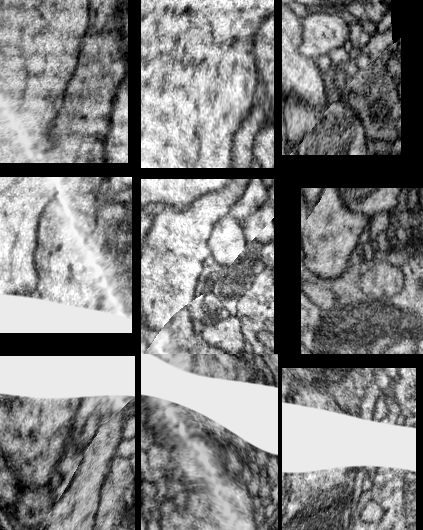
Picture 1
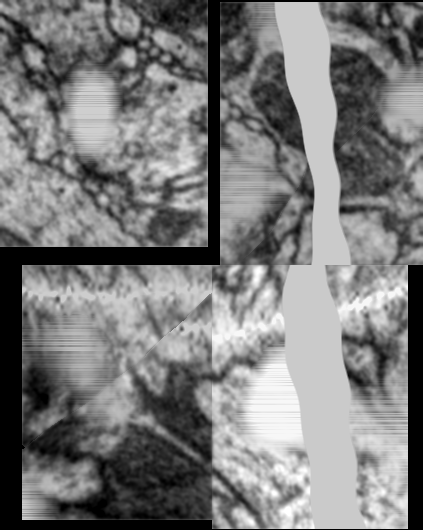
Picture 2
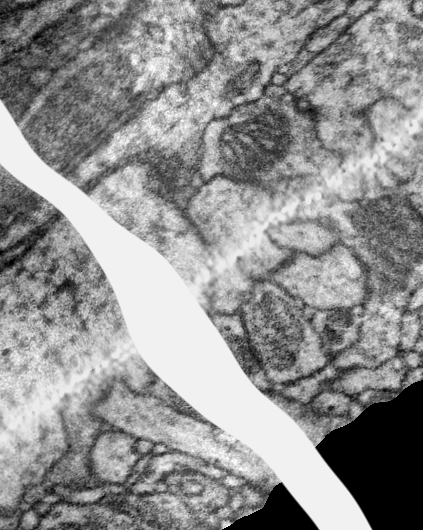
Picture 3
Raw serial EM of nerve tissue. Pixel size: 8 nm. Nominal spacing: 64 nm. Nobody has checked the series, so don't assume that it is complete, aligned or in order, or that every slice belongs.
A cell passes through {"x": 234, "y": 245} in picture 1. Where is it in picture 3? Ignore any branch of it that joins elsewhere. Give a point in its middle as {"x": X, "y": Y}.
{"x": 311, "y": 238}

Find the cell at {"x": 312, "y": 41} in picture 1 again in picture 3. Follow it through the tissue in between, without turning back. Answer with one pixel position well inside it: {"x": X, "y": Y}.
{"x": 112, "y": 456}

